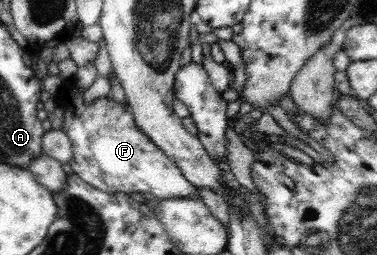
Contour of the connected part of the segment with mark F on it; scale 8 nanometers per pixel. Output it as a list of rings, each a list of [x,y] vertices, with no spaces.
[[[73,81],[66,85],[64,89],[67,92],[67,96],[64,97],[64,99],[68,99],[68,105],[72,105],[72,109],[70,109],[70,111],[72,111],[72,117],[70,117],[70,113],[66,113],[68,117],[66,117],[66,119],[62,119],[61,127],[61,130],[68,136],[70,145],[72,146],[72,157],[67,162],[70,164],[72,171],[78,174],[86,183],[93,185],[100,191],[106,191],[108,193],[141,193],[154,199],[168,199],[168,197],[196,197],[196,195],[198,195],[196,186],[192,185],[186,178],[184,178],[184,175],[182,175],[178,166],[172,160],[168,159],[168,156],[159,147],[156,147],[156,144],[152,143],[152,140],[143,131],[140,131],[140,128],[134,121],[131,108],[126,101],[124,101],[124,103],[120,103],[119,101],[115,101],[110,96],[106,95],[98,97],[98,99],[94,99],[94,101],[91,101],[90,103],[85,102],[84,92],[86,91],[86,87],[80,87]]]

